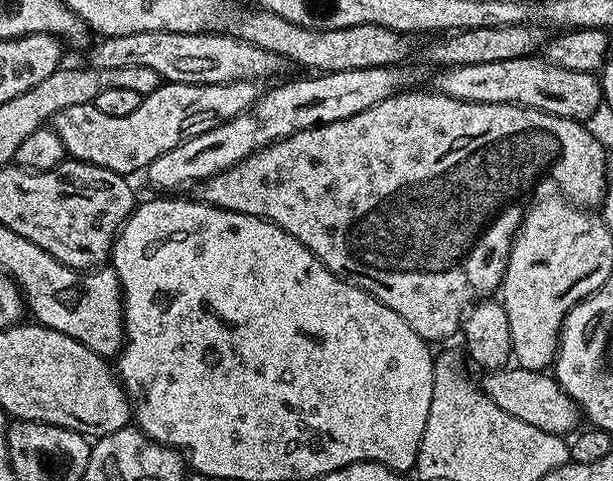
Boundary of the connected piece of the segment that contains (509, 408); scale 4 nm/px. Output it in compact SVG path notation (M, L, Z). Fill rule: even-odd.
M519 366L488 370L483 375L484 393L488 395L490 402L502 406L506 414L514 414L514 418L522 418L522 422L530 422L530 426L538 426L538 430L546 430L555 436L567 437L577 431L576 423L581 423L582 413L557 383L555 375L547 371L526 370Z

